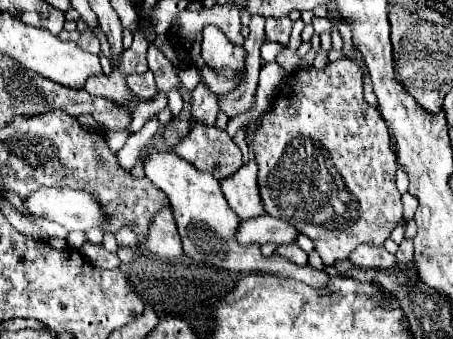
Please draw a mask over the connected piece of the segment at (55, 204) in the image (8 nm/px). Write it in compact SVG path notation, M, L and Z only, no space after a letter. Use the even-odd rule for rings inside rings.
M39 189L29 193L23 199L25 209L29 211L29 215L33 219L47 219L53 223L63 225L67 231L87 231L91 227L103 227L103 217L101 217L101 207L97 203L97 199L93 199L93 195L85 193L85 191L73 191L73 189Z

